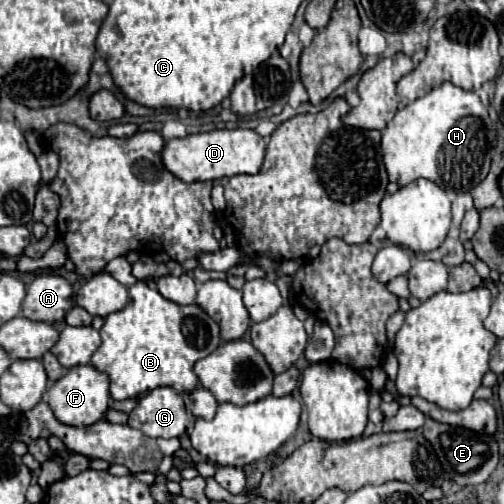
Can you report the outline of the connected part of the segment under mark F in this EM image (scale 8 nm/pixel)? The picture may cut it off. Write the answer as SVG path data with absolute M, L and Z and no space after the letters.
M75 366L67 370L67 374L57 380L49 390L49 406L59 422L65 422L69 426L93 426L99 422L107 408L109 408L109 376L105 372L99 372L95 366Z

